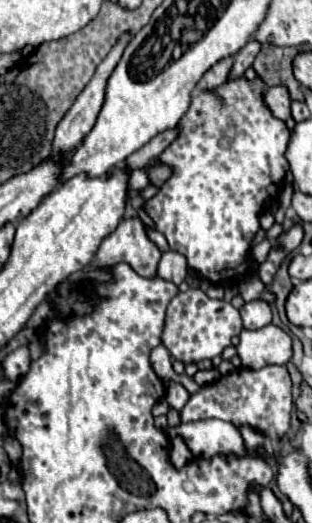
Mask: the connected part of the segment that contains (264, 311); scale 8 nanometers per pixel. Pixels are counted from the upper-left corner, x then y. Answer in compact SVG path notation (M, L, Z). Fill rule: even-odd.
M265 300L245 302L241 308L241 320L247 330L259 330L259 328L271 324L271 320L273 320L271 306Z

